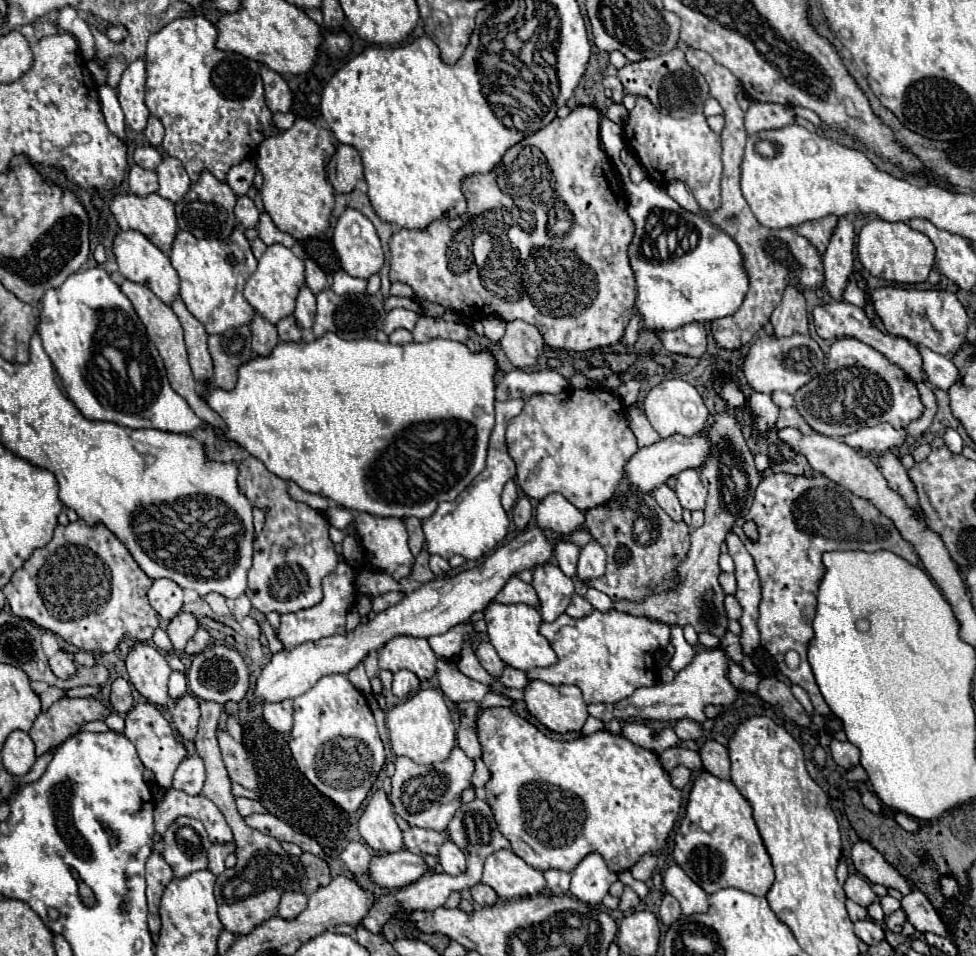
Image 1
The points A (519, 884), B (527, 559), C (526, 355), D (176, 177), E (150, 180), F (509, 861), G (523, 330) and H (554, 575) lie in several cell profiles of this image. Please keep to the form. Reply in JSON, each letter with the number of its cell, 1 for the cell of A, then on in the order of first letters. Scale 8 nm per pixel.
{"A":1,"B":2,"C":3,"D":4,"E":5,"F":1,"G":3,"H":6}

